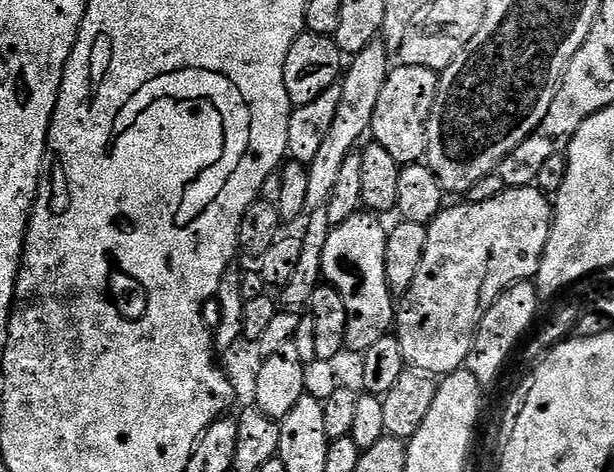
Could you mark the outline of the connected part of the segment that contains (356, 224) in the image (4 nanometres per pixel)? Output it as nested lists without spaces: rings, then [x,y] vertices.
[[[363,210],[345,222],[334,225],[321,254],[322,279],[330,287],[338,290],[345,302],[347,311],[345,344],[348,349],[352,348],[356,354],[366,352],[369,346],[373,346],[373,342],[377,342],[377,338],[388,335],[392,331],[397,315],[397,308],[393,303],[393,297],[385,278],[385,246],[387,245],[388,229],[383,228],[382,222],[379,220],[382,219],[378,215]]]

